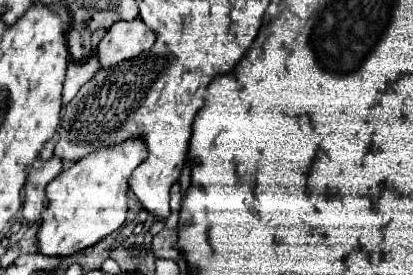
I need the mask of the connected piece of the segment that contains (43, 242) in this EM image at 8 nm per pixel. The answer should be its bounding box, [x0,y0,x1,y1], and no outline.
[37,136,147,256]

